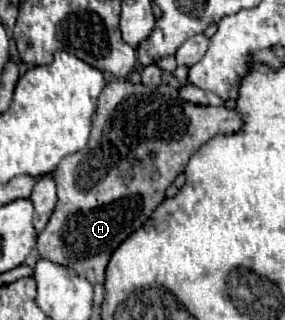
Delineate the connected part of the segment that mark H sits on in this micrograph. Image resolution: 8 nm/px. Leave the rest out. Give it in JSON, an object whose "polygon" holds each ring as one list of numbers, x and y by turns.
{"polygon":[[128,79,110,81,98,99,88,145,82,151,64,157,52,173,58,187,58,205,46,229,38,235,40,257,72,267,90,283,104,283,106,265,114,249,150,219,154,209,166,199,166,189,180,173,184,173,190,157,212,137,238,133,242,131,242,125,244,121,234,109,192,105,170,85,148,87,142,83,132,85]]}

